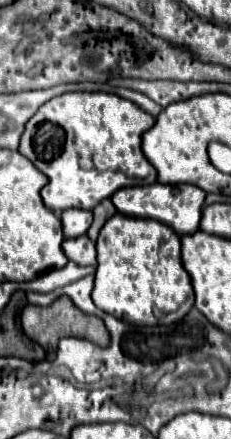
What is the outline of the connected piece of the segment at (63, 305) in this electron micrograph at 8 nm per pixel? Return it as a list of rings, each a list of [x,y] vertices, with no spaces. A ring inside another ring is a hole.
[[[68,296],[56,298],[56,300],[54,300],[50,306],[46,306],[46,308],[28,304],[28,306],[24,306],[24,310],[22,310],[22,314],[20,314],[20,320],[22,320],[22,330],[24,330],[24,334],[46,350],[46,360],[54,360],[54,358],[56,358],[58,340],[64,338],[64,336],[86,338],[86,340],[92,340],[92,342],[98,344],[98,346],[108,346],[108,338],[110,338],[104,322],[102,322],[98,316],[84,314],[82,310],[78,310]]]

